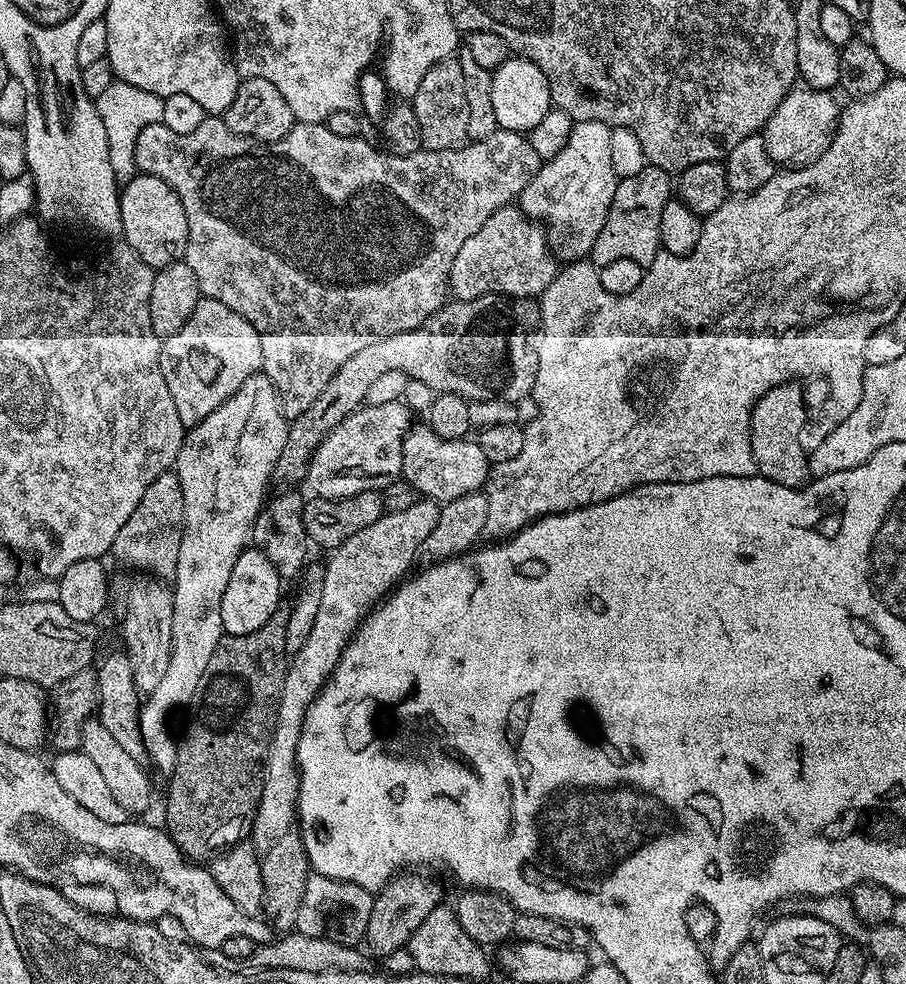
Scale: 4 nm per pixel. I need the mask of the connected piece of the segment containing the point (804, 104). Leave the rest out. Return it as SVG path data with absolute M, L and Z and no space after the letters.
M797 86L782 98L778 110L764 125L762 135L773 162L778 166L803 166L817 160L831 144L842 111L828 90Z

